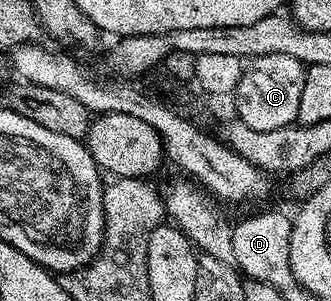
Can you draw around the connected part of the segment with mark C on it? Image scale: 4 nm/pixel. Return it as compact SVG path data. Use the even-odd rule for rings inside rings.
M263 54L255 56L245 64L245 72L239 78L237 90L231 97L231 103L237 107L236 119L247 122L251 130L279 130L290 127L299 114L299 98L303 94L306 65L299 58L291 58L291 54Z

